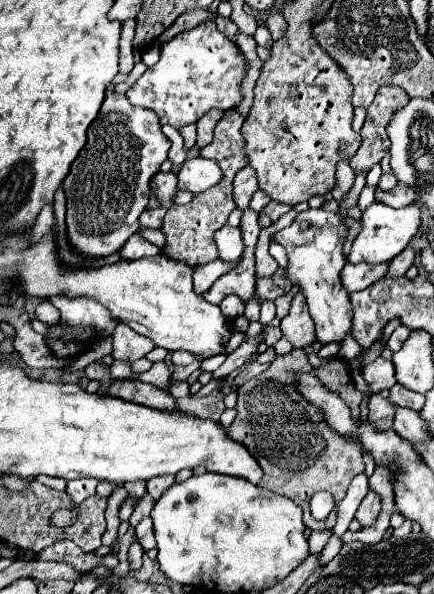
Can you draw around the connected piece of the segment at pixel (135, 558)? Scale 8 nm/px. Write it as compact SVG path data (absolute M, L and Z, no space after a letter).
M133 542L129 548L129 564L131 564L133 572L137 572L143 564L143 548L139 546L139 542Z

